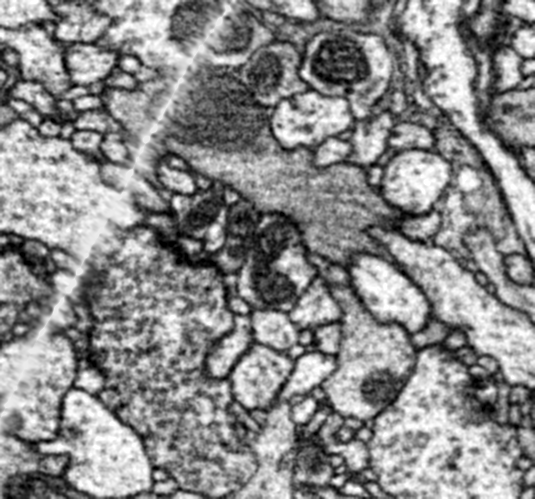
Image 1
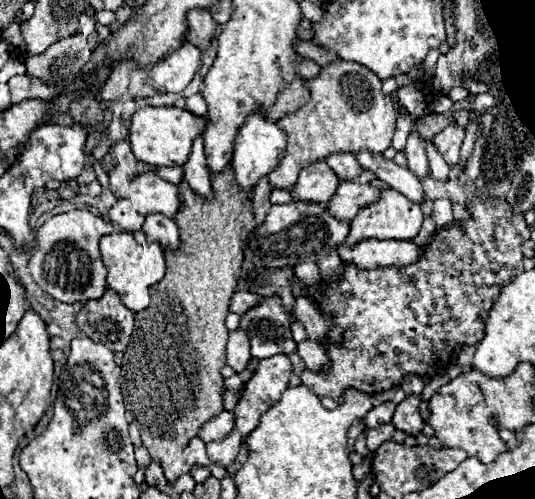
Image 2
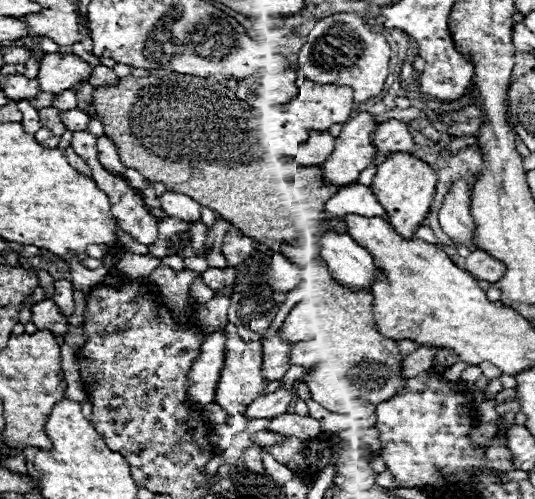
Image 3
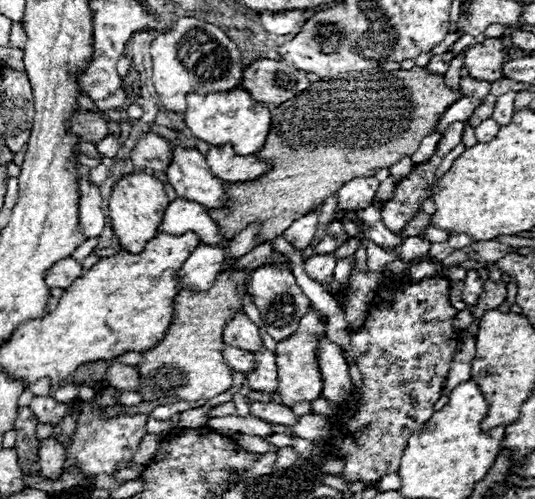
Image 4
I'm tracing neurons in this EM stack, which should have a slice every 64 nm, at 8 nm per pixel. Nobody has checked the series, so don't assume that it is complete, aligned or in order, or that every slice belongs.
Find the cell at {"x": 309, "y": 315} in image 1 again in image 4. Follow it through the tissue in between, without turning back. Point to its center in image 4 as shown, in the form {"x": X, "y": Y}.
{"x": 239, "y": 333}

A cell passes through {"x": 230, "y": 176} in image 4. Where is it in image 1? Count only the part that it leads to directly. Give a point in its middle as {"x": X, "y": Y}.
{"x": 334, "y": 152}

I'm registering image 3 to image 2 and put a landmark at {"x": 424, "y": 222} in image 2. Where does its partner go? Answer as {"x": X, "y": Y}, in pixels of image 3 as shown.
{"x": 228, "y": 417}

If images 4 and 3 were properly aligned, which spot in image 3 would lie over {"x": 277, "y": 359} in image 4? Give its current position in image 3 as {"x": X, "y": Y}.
{"x": 257, "y": 353}

